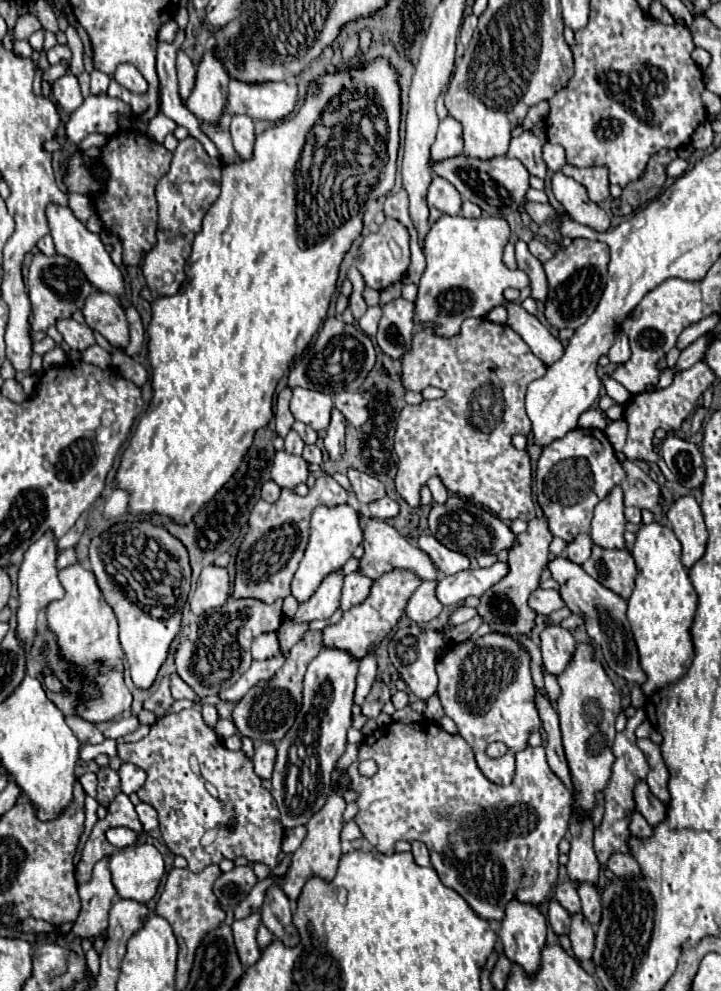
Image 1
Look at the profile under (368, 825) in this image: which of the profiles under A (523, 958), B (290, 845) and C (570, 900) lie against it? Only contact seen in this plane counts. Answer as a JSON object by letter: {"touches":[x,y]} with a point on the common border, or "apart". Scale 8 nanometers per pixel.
{"A":{"touches":[519,902]},"B":"apart","C":{"touches":[552,889]}}

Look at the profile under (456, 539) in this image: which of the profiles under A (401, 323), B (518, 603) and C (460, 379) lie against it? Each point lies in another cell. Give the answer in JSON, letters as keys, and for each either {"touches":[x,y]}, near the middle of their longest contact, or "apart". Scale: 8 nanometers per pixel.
{"A":"apart","B":{"touches":[514,543]},"C":{"touches":[480,506]}}

